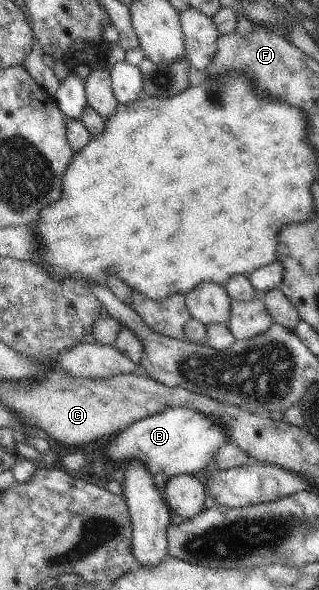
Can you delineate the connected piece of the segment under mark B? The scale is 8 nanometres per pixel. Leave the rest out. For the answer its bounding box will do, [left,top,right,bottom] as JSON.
[106,407,228,479]

